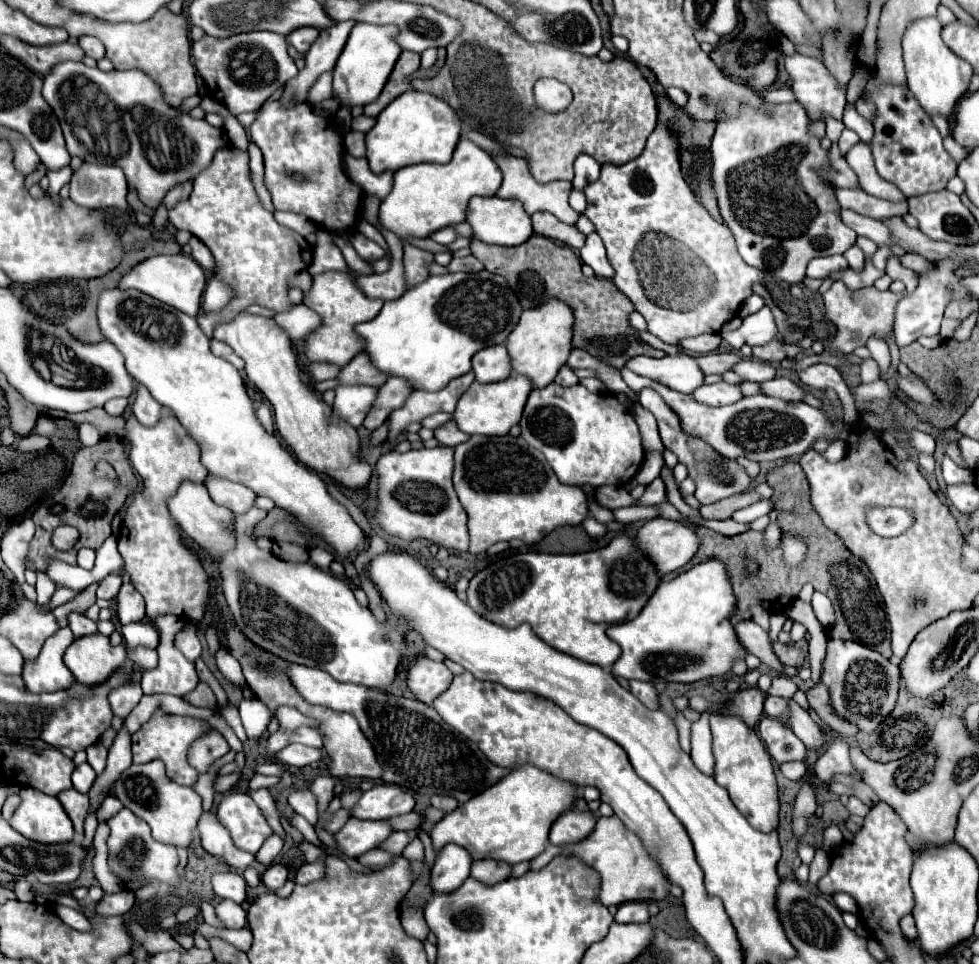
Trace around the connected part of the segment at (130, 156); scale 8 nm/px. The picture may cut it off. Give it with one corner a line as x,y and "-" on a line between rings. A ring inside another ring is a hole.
62,62
62,64
54,66
50,74
46,74
42,94
44,94
44,100
50,104
50,108
54,110
56,118
60,120
60,126
62,126
62,132
64,132
64,138
66,138
66,148
68,148
70,156
78,156
82,162
92,162
92,164
102,164
104,162
104,164
120,166
126,174
128,188
136,190
140,202
144,202
150,208
158,208
162,198
176,184
184,184
188,180
194,180
202,170
206,170
212,164
212,158
220,148
230,146
230,140
228,140
224,130
218,130
218,128
210,126
206,120
196,120
190,114
176,112
176,108
172,108
164,100
162,88
140,68
132,68
132,70
124,70
124,72
120,72
120,70
102,72
98,68
88,68
82,62
-
78,76
84,76
86,80
94,82
100,88
100,92
106,94
112,104
116,104
116,108
120,112
120,120
122,120
126,136
128,136
128,146
130,146
128,154
124,154
122,158
118,158
118,160
110,160
110,158
104,160
102,158
100,160
98,156
90,154
86,150
86,146
74,138
72,128
66,120
66,114
58,112
58,88
64,82
68,82
72,78
78,78
-
168,132
170,132
170,136
174,134
174,138
176,138
176,134
180,134
180,136
184,134
192,142
192,148
184,150
184,148
176,148
176,144
162,146
162,134
168,136

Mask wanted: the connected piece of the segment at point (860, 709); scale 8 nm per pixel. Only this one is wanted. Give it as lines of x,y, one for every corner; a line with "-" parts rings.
830,638
822,684
826,684
830,690
830,700
836,714
856,724
862,732
872,732
894,708
898,694
898,668
882,654
860,642

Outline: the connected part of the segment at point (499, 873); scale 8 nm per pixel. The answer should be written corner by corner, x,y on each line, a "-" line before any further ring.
474,862
472,868
470,868
470,878
486,884
486,886
492,886
492,884
498,884
502,880
506,880
510,874
510,866
508,864
490,864
488,862

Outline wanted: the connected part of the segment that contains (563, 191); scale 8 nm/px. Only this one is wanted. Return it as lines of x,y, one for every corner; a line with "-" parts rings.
492,154
492,158
496,160
498,168
502,170
502,186
498,188
496,196
498,198
510,198
510,200
518,200
522,202
524,210
532,214
532,210
546,210
550,214
554,214
558,220
566,222
566,224
576,224
578,220
578,212
574,212
568,204
568,194
572,192
572,184
570,182
548,182
548,184
540,184
534,180
534,176
528,170
526,160
522,158
514,158
514,156
506,156
506,154

